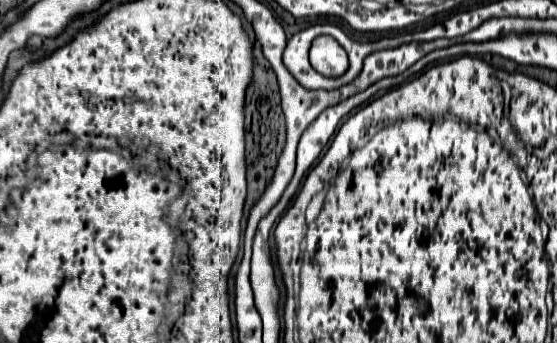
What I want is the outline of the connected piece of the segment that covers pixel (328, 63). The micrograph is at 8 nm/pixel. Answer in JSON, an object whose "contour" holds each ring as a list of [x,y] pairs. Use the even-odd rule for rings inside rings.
{"contour":[[[317,36],[313,40],[309,62],[323,76],[339,76],[347,70],[347,54],[331,36]]]}

